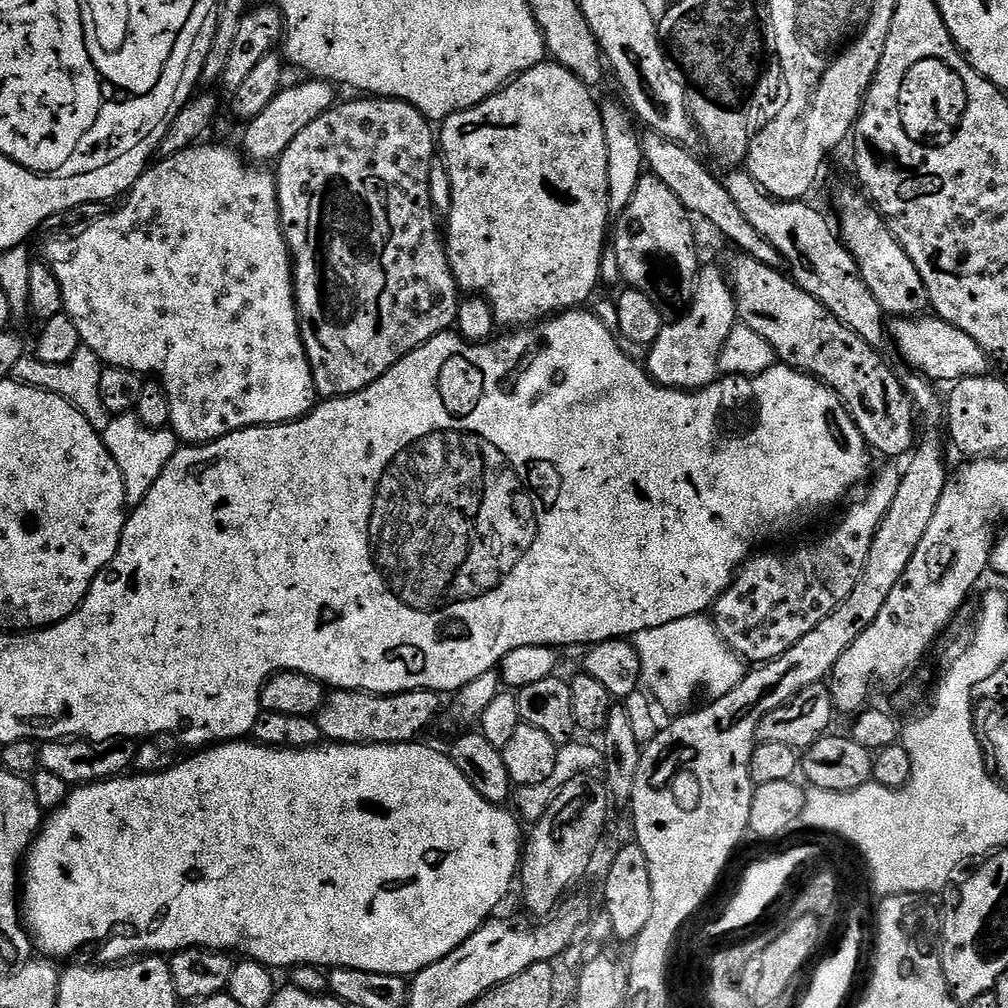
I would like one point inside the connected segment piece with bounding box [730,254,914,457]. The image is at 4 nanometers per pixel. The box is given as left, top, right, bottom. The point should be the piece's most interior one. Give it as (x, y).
(803, 334)

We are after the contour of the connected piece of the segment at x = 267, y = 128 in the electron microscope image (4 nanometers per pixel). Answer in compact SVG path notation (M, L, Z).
M311 78L305 79L305 81L305 84L296 84L293 88L281 87L274 102L270 102L270 106L266 106L266 110L262 110L262 114L258 114L258 118L247 121L245 128L248 129L244 132L242 152L249 161L260 166L268 166L268 163L271 165L273 162L279 161L286 146L290 146L290 142L294 142L294 138L298 138L298 134L302 134L302 130L306 130L306 126L310 126L310 122L314 122L314 118L318 118L323 112L330 111L337 103L337 89L328 81Z

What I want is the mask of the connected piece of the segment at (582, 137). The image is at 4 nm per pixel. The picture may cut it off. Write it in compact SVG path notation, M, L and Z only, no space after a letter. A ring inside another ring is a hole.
M545 62L526 70L515 80L504 85L493 96L486 97L478 106L448 116L438 132L438 148L442 162L450 174L452 205L446 213L446 247L448 265L461 293L479 296L492 308L497 325L531 326L561 312L579 309L592 296L596 283L601 283L600 261L604 259L606 241L610 236L608 179L606 178L606 134L602 122L602 108L592 97L593 89L583 84L570 70L558 63Z

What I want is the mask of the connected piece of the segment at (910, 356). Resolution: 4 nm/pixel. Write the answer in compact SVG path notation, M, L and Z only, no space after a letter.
M935 314L893 319L890 324L890 340L896 343L901 358L912 367L909 369L919 370L929 381L955 382L968 376L989 375L990 358L980 349L978 342L974 342L970 334L962 334L962 330L950 326Z

